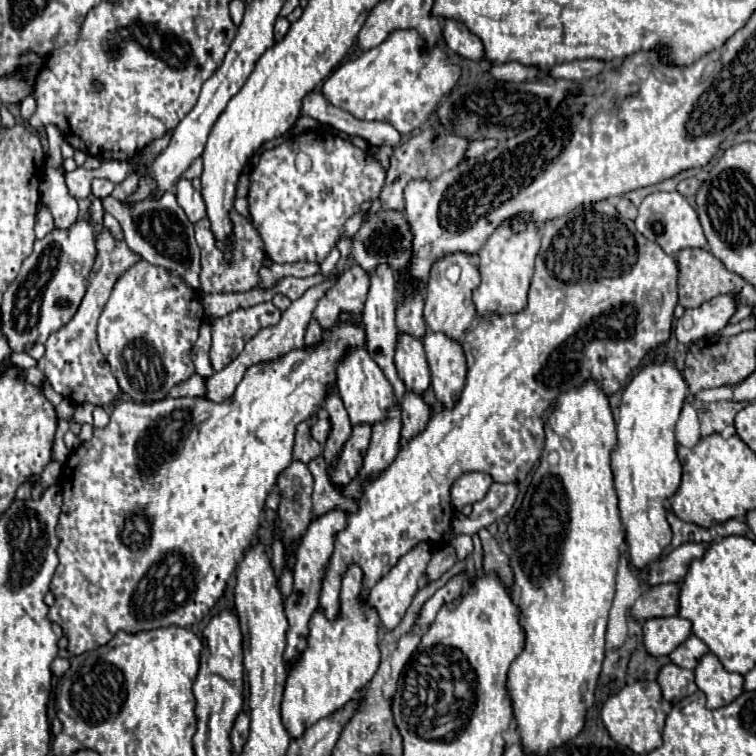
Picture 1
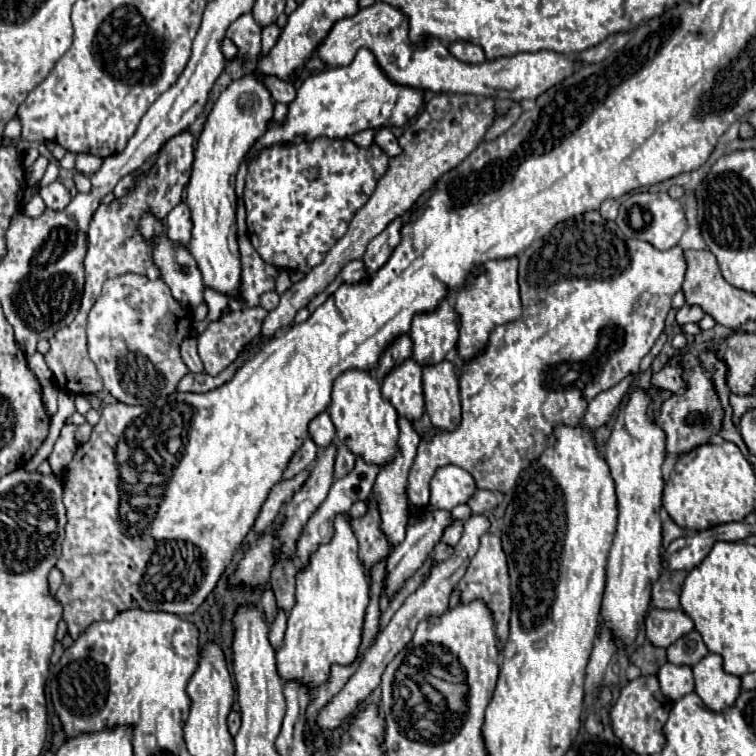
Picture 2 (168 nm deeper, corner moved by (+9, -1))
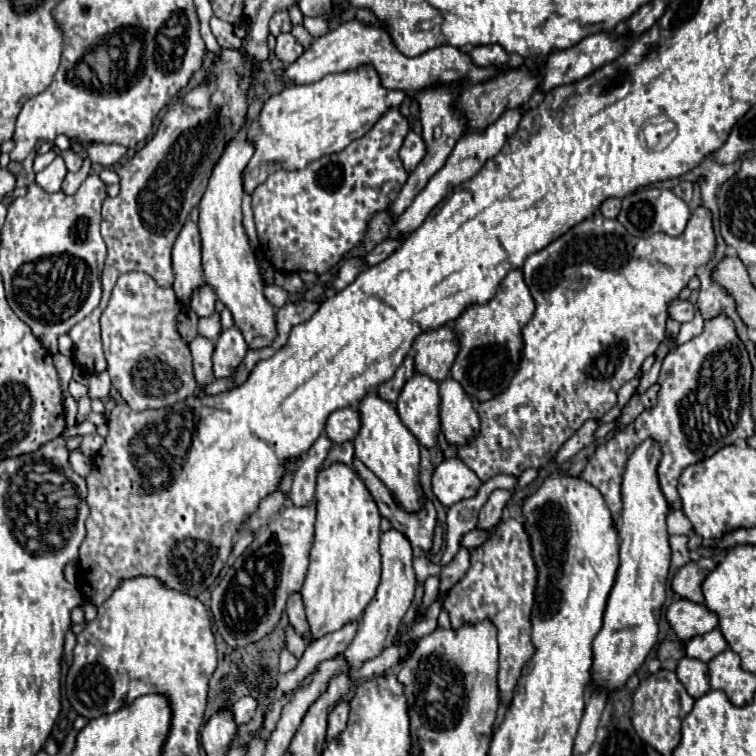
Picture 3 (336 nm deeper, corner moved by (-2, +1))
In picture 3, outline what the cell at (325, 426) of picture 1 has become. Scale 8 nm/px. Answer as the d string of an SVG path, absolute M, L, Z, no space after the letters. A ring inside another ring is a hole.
M340 408L332 412L326 422L326 434L336 444L352 440L358 434L358 428L360 428L360 420L354 408Z

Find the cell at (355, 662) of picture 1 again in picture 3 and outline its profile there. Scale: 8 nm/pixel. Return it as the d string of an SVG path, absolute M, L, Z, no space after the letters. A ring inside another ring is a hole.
M330 466L318 474L314 500L318 506L316 540L302 586L310 628L308 644L360 620L380 584L380 512L376 502L368 498L364 482L352 474L350 466Z

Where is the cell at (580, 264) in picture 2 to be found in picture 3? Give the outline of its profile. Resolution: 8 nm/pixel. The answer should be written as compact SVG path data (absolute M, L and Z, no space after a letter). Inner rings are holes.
M698 208L696 214L692 214L686 230L682 236L678 238L672 238L668 234L654 234L654 236L648 236L648 238L640 238L640 240L632 240L632 236L626 234L624 226L618 222L618 220L608 220L604 218L600 212L596 212L594 216L586 218L584 222L576 224L574 228L570 228L566 234L562 234L560 238L556 238L552 244L548 244L544 250L528 256L526 260L526 284L530 288L530 294L534 296L536 300L536 312L534 312L534 318L522 328L522 340L524 340L524 346L522 346L522 354L520 354L520 362L518 362L518 370L514 374L514 378L510 380L508 388L500 394L496 394L492 400L488 402L480 402L478 406L478 416L480 416L480 432L474 440L470 440L468 444L464 446L458 446L458 458L462 462L466 462L474 472L476 476L482 480L482 482L488 482L490 478L498 476L498 474L510 474L510 476L520 476L526 468L542 468L542 466L548 466L558 450L564 446L564 442L568 438L572 438L580 426L590 420L590 418L602 418L610 408L614 408L616 404L616 394L618 390L636 376L636 372L640 370L642 362L656 352L656 348L662 344L662 340L666 338L666 318L668 318L668 304L672 300L678 298L680 290L690 282L690 278L694 276L696 268L706 264L710 258L712 258L712 252L714 252L714 244L716 244L716 238L714 238L714 230L712 230L712 218L710 218L710 212L706 208Z

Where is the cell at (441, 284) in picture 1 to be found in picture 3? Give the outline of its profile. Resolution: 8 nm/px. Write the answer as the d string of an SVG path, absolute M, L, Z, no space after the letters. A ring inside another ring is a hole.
M448 324L422 332L412 346L416 370L420 370L420 374L428 374L436 382L444 380L460 350L458 336L460 334L454 332L454 328Z

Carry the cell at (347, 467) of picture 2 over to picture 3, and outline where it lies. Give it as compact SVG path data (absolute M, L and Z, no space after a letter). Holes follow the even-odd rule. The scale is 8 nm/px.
M354 458L352 462L352 470L362 478L370 496L378 504L380 514L388 518L396 530L404 532L404 536L412 542L412 546L418 546L424 552L428 552L436 528L436 508L432 500L426 500L418 512L404 512L396 506L394 498L390 496L390 490L382 484L382 480L370 468L366 468L358 458Z

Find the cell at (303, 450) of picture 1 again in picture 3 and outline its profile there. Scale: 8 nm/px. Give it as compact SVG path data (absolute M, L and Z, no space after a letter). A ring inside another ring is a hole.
M320 436L314 446L302 456L300 464L296 466L294 474L292 474L292 490L290 490L290 498L296 506L306 506L316 492L316 474L320 468L320 462L324 462L324 458L328 456L332 442L328 440L328 436Z

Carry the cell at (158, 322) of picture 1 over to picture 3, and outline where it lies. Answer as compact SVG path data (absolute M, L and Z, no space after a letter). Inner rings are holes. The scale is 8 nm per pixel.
M128 272L118 278L110 302L100 316L100 328L112 386L132 410L172 406L198 390L190 348L176 328L182 310L176 292L158 286L152 276Z

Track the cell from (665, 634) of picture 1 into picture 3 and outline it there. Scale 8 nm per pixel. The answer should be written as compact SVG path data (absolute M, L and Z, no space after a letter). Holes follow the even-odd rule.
M676 600L674 604L670 604L666 620L682 642L706 634L718 626L716 616L706 606L688 600Z

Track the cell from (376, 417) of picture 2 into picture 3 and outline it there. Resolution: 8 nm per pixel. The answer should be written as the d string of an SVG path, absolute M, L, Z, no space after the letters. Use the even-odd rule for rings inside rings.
M376 390L368 392L358 406L360 416L360 430L352 440L356 458L362 460L394 494L394 498L402 504L406 512L420 510L424 502L424 494L418 486L418 464L420 464L420 450L416 436L402 424L396 406L388 400L382 400Z

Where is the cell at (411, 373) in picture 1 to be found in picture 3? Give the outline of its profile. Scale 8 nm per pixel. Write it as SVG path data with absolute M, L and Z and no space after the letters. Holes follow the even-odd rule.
M414 374L404 384L396 400L396 410L404 426L426 448L432 448L436 444L436 436L440 432L438 406L440 406L438 384L424 374Z

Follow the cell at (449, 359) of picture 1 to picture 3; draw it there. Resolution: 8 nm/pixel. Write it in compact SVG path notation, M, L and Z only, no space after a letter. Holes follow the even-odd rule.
M454 378L440 382L440 420L446 440L456 446L468 442L468 438L480 430L470 396Z

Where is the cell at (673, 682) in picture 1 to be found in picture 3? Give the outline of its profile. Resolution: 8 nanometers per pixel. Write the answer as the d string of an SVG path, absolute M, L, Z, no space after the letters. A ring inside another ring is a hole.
M682 658L682 660L678 662L676 676L678 676L678 680L684 684L684 688L688 690L688 694L690 694L692 698L700 698L702 694L706 694L706 692L710 690L708 666L704 666L704 662L700 662L700 660ZM704 672L706 672L706 680L704 680Z

